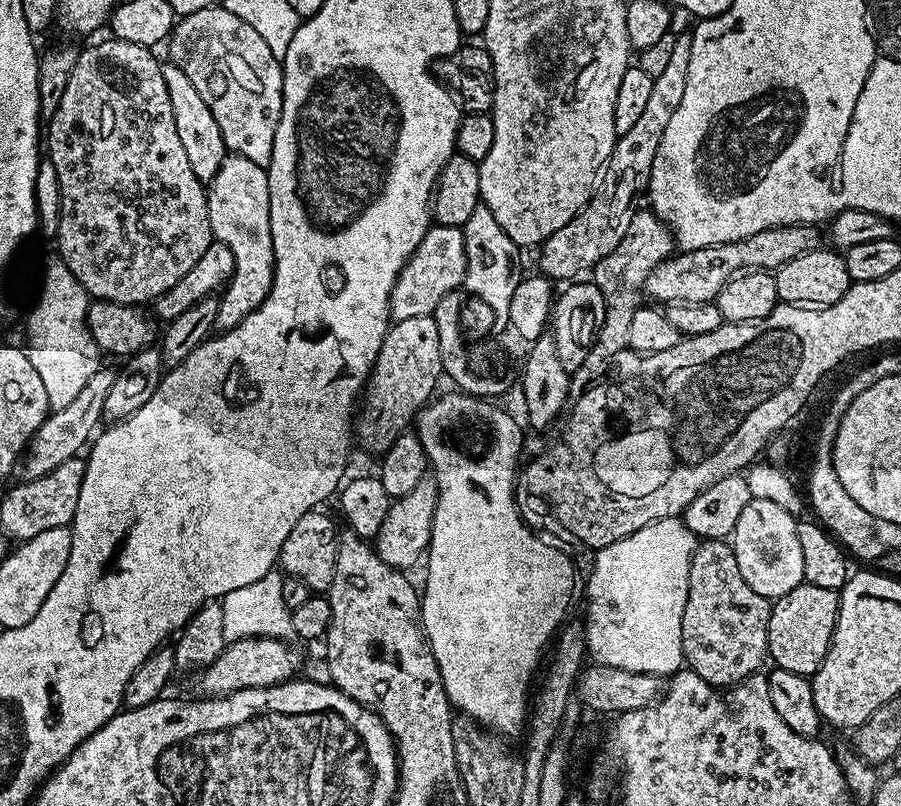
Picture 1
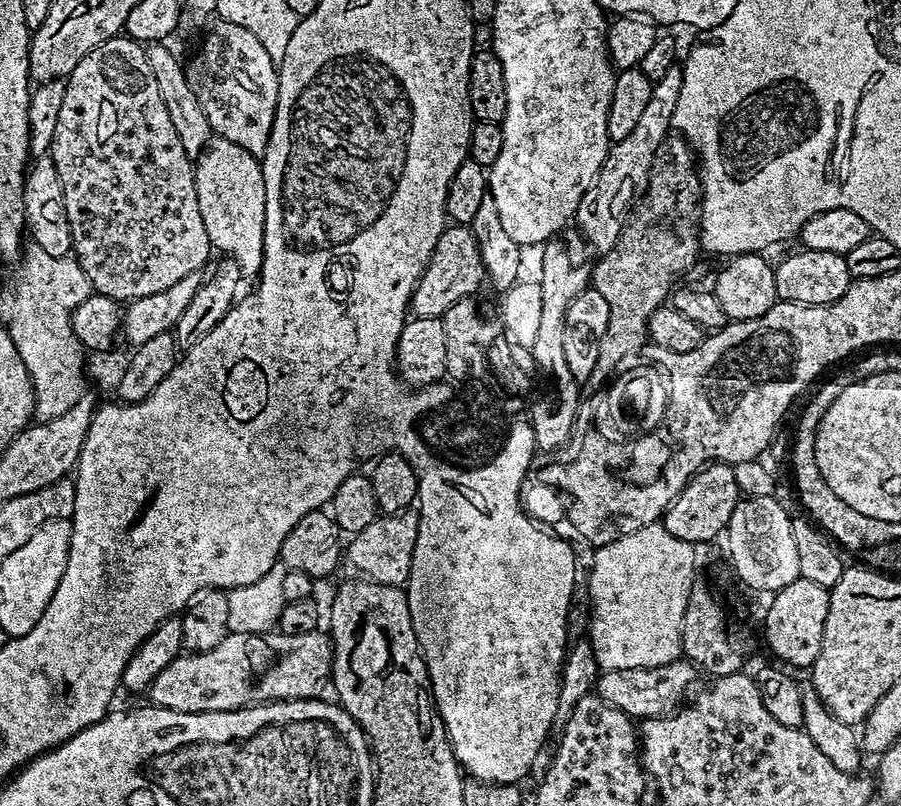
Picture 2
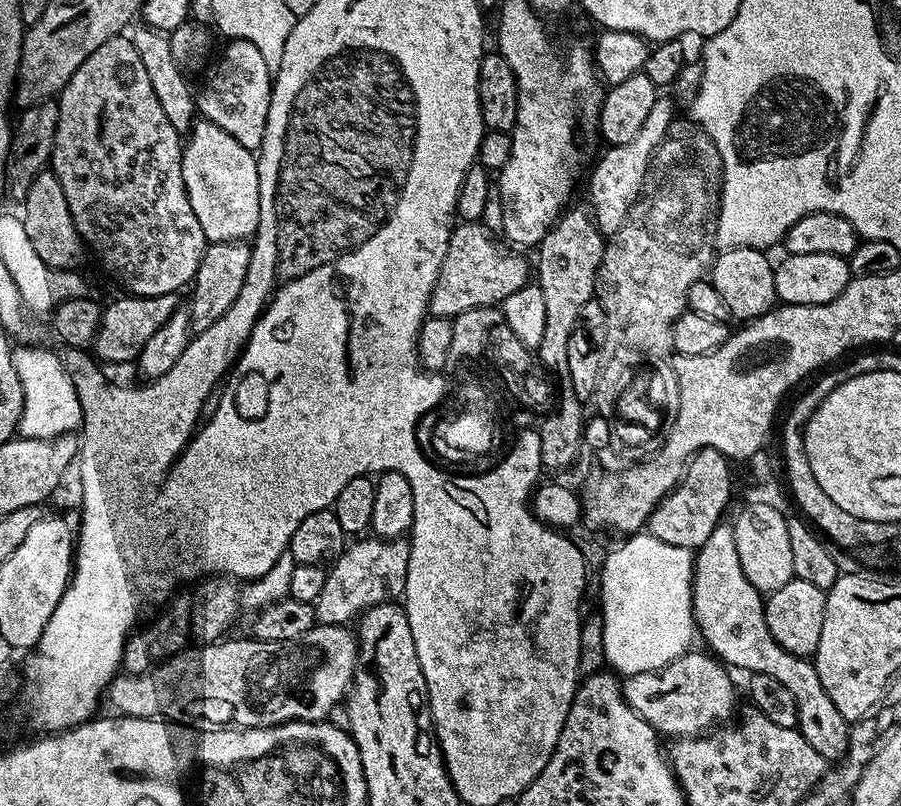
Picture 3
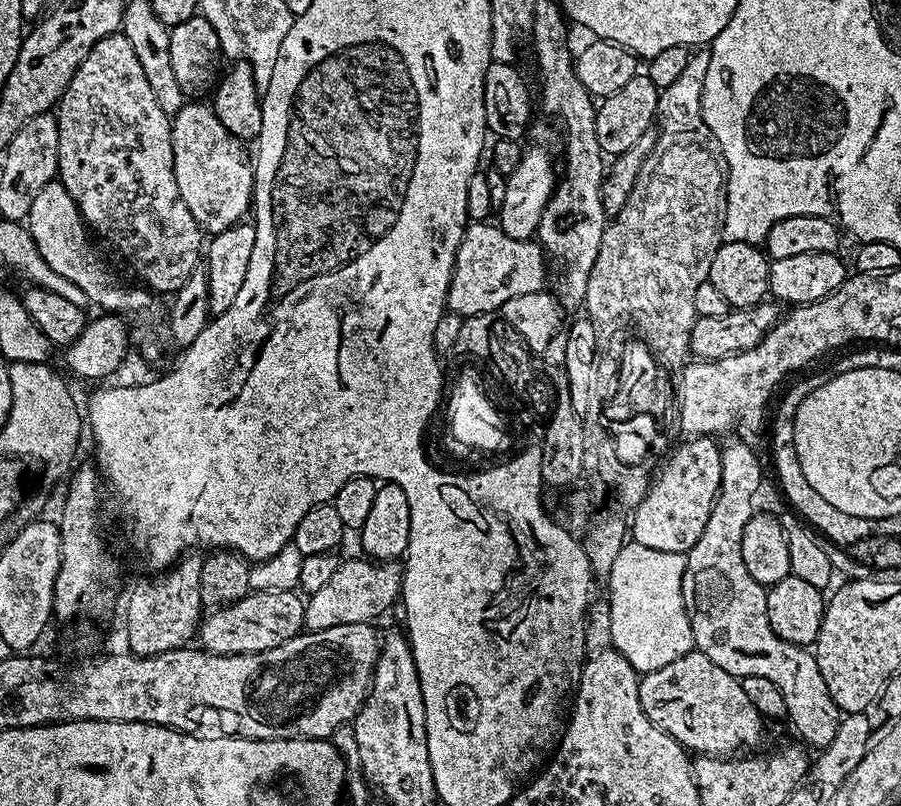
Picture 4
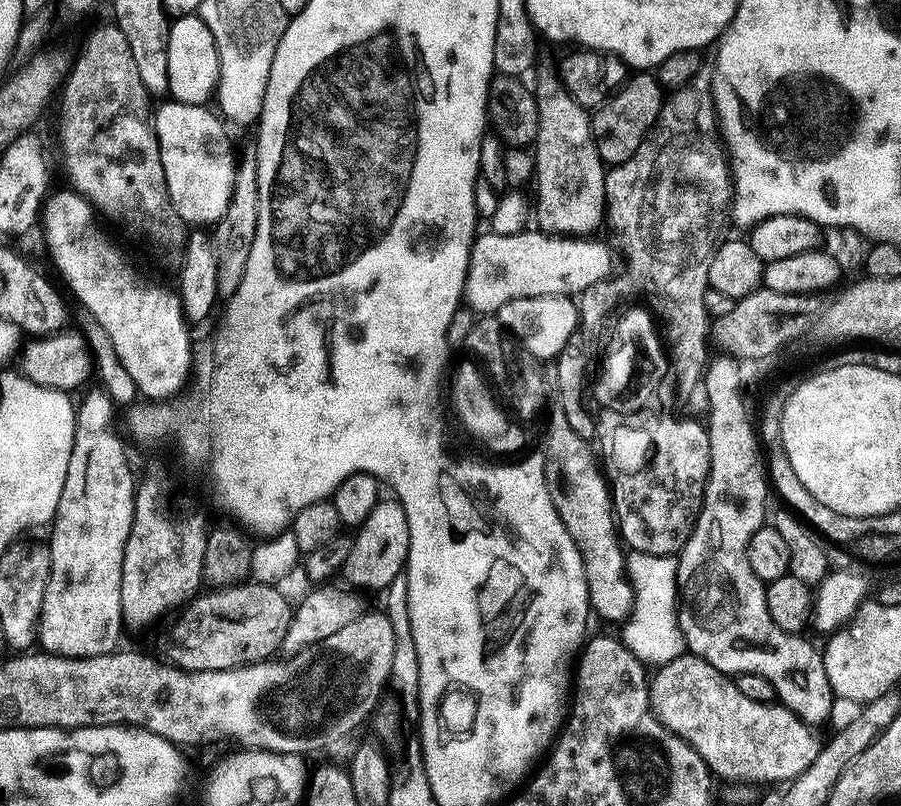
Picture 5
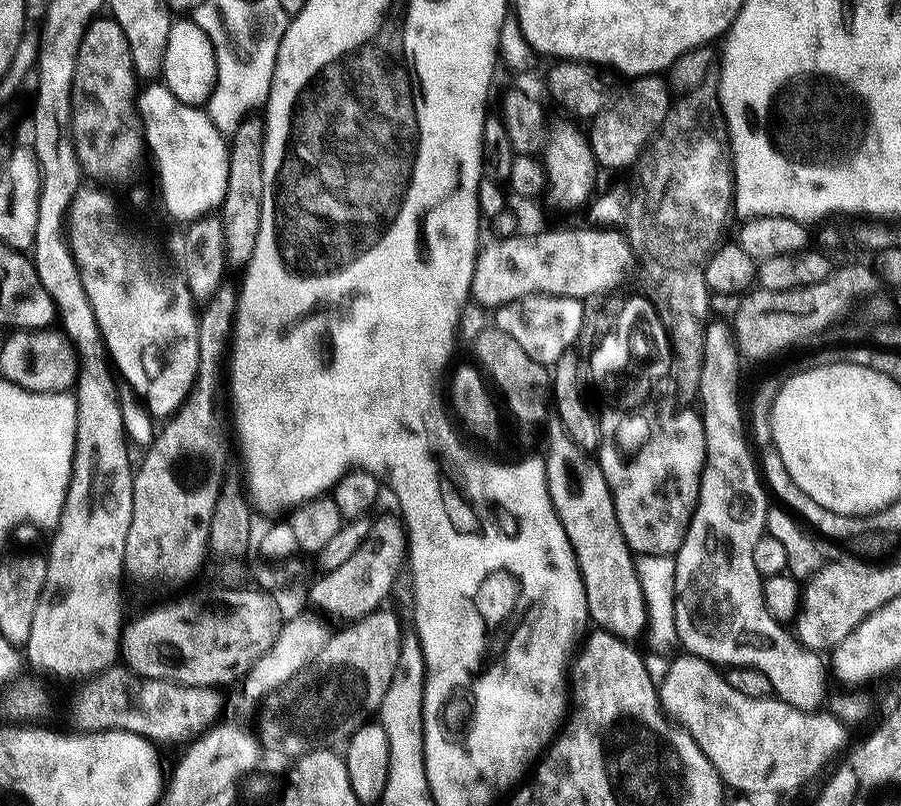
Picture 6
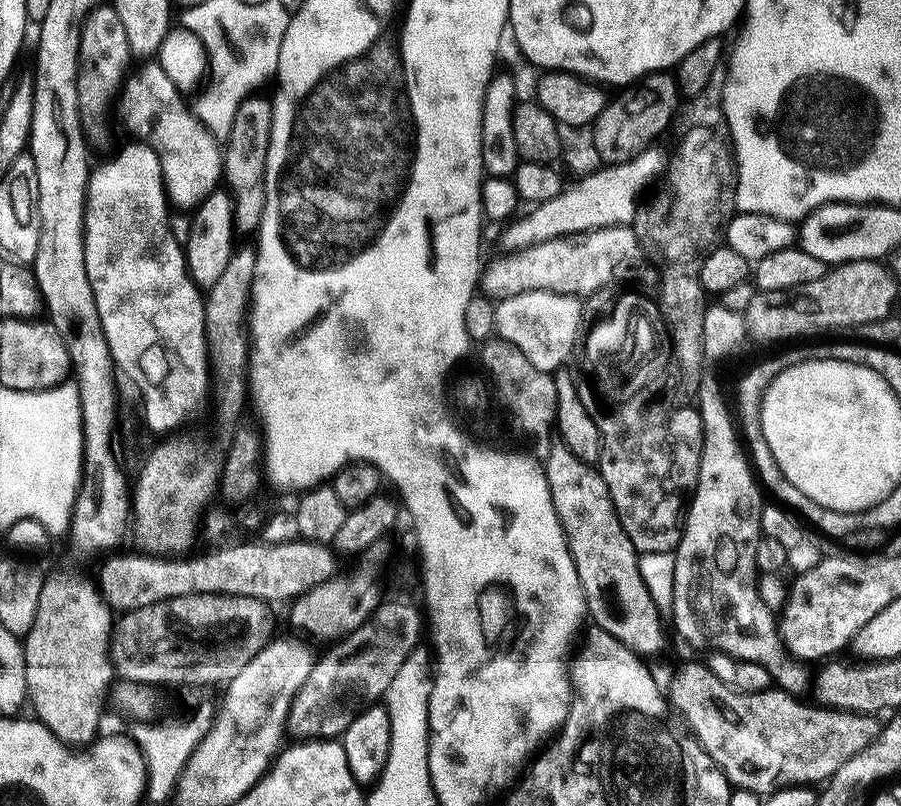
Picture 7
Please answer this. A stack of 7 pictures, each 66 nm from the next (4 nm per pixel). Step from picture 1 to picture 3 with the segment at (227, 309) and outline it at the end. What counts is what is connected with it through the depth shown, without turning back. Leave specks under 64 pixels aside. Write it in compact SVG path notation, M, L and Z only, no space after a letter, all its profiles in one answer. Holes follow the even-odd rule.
M203 118L195 121L188 139L183 145L182 178L205 241L213 244L251 241L260 221L258 166L253 149L242 146L226 130Z

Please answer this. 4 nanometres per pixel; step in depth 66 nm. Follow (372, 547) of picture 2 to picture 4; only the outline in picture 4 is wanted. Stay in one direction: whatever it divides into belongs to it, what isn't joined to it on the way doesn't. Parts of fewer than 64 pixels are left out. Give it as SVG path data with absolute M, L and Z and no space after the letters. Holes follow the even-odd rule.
M359 558L360 560L343 559L338 570L330 581L318 590L318 593L307 599L304 607L304 624L309 631L329 629L331 626L362 624L375 621L374 618L390 609L403 591L403 569L395 561L376 563L375 561Z

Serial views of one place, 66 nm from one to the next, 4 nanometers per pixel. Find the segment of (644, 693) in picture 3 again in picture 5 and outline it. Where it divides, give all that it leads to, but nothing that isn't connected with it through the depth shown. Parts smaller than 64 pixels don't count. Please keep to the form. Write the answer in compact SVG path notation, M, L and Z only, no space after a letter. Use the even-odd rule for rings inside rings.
M682 654L669 664L659 665L655 672L656 677L653 675L648 685L648 703L656 720L663 728L682 737L703 758L708 771L717 777L732 780L728 782L749 782L754 786L762 780L790 782L802 774L802 770L806 770L814 758L818 758L822 740L812 733L815 731L809 725L802 723L779 702L763 704L746 698L746 694L738 690L735 679L710 666L710 662L691 654Z

